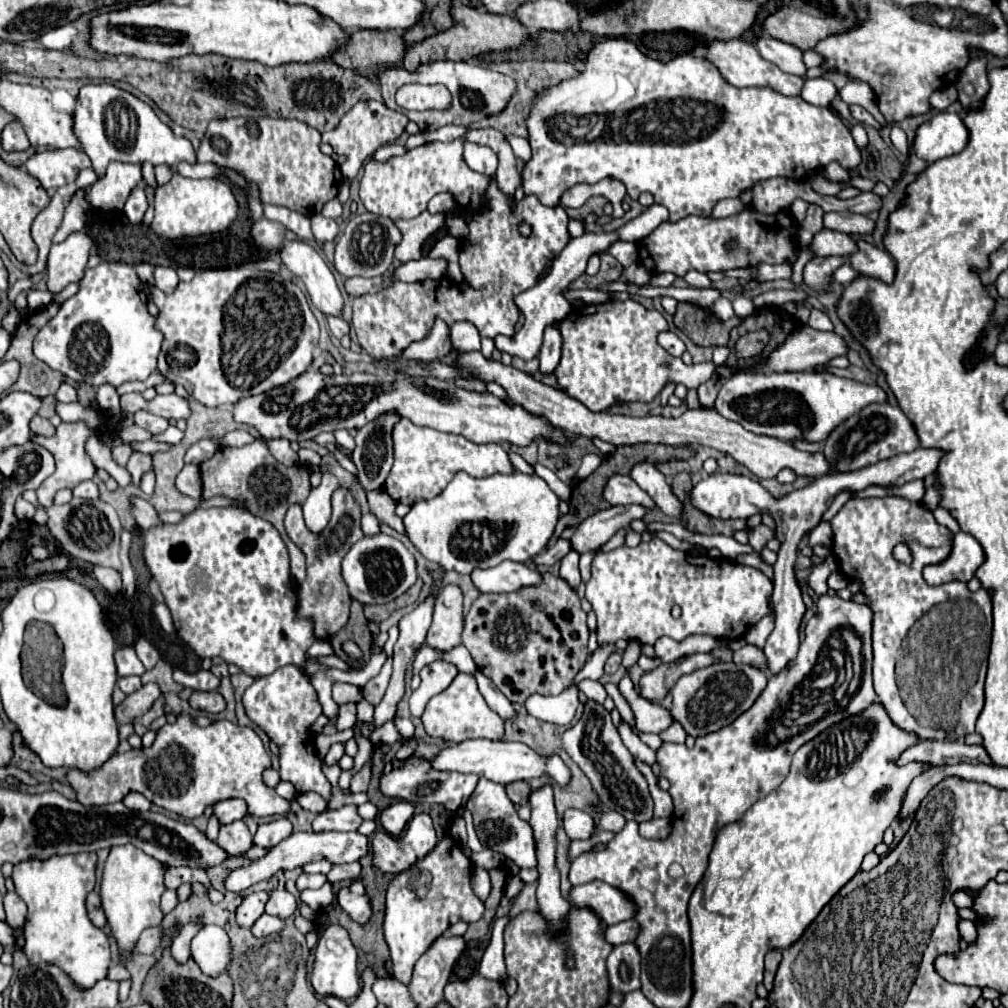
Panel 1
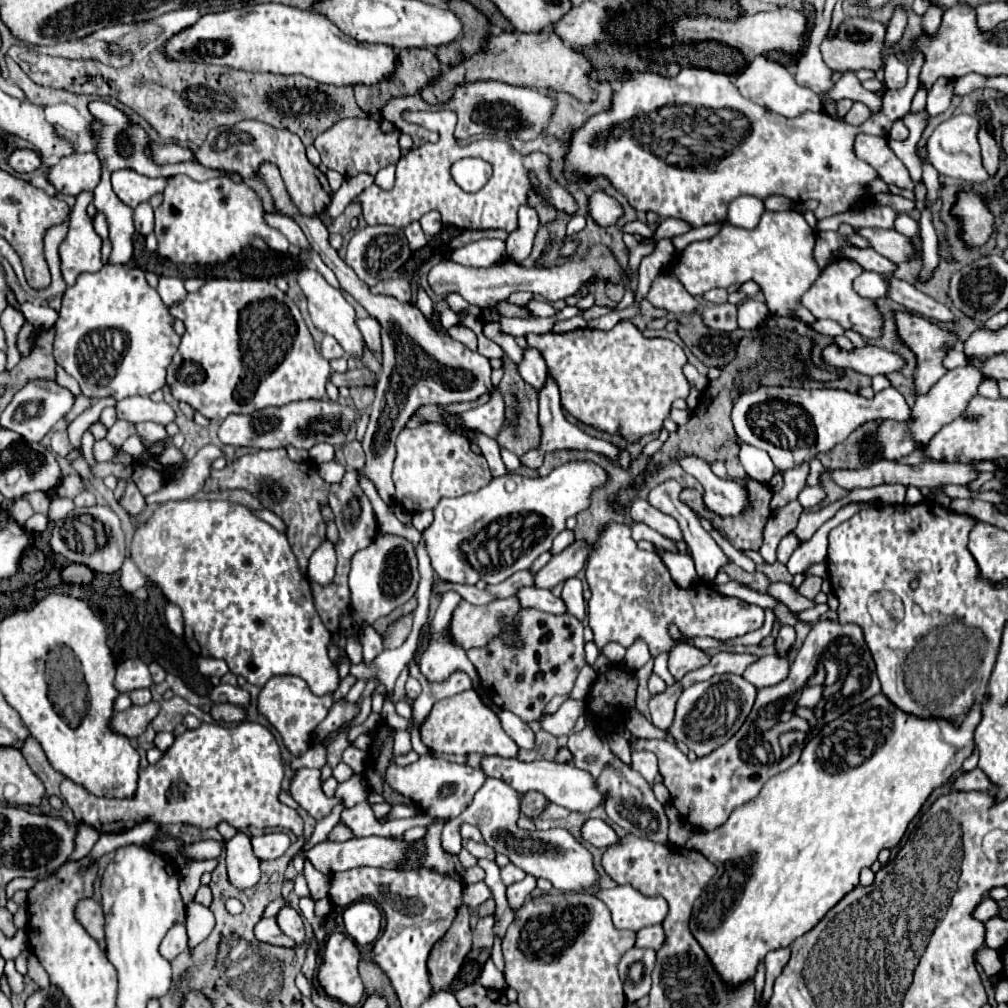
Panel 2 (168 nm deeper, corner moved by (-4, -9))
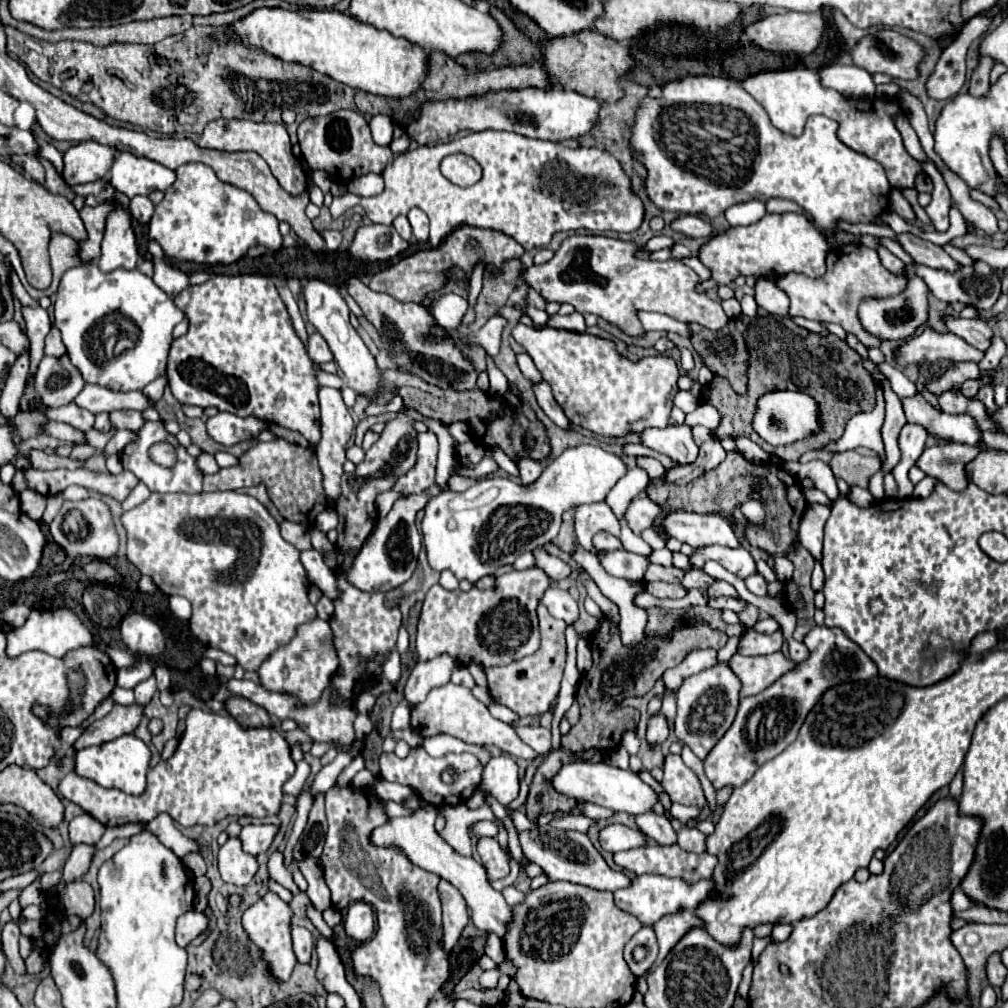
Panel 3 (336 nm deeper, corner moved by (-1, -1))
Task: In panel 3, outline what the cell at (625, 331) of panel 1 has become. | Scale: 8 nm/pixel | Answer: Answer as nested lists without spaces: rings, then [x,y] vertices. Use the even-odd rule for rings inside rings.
[[[516,324],[512,336],[532,356],[538,372],[552,386],[556,402],[572,424],[604,436],[610,426],[618,426],[618,412],[632,412],[636,426],[668,426],[672,400],[678,392],[678,366],[672,356],[658,354],[632,362],[618,354],[616,344],[608,338],[550,326],[536,330]]]

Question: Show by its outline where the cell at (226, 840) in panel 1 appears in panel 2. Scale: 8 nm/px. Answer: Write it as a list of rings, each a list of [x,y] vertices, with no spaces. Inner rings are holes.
[[[237,832],[227,842],[227,876],[237,890],[253,888],[259,882],[259,858],[253,854],[247,834]]]

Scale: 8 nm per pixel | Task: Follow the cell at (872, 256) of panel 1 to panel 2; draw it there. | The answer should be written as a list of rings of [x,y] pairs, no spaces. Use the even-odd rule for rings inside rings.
[[[887,276],[887,278],[889,278],[889,296],[887,298],[891,298],[893,302],[899,302],[899,304],[923,314],[925,318],[931,318],[937,322],[951,322],[951,324],[957,322],[955,314],[947,306],[943,306],[943,304],[935,302],[931,296],[919,292],[909,282],[897,280],[895,276]]]

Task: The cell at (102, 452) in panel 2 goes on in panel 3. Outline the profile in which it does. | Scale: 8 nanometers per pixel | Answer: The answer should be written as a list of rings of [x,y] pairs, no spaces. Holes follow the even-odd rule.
[[[50,422],[44,428],[50,436],[64,440],[64,442],[72,442],[72,444],[86,444],[86,434],[82,434],[80,430],[76,430],[70,424],[62,424],[62,422]]]

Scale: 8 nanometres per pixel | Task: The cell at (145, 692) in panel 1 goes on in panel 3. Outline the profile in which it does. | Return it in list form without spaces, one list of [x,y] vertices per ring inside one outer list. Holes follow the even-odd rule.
[[[114,704],[114,708],[100,720],[96,720],[90,728],[84,730],[84,734],[74,742],[74,750],[92,746],[92,744],[102,744],[108,740],[114,740],[124,734],[132,734],[140,720],[144,716],[144,706],[140,704]]]

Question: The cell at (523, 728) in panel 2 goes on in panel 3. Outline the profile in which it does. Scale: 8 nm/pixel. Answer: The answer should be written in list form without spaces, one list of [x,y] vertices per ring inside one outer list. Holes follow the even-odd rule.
[[[516,726],[516,734],[538,754],[548,754],[550,750],[550,730],[542,726]]]

